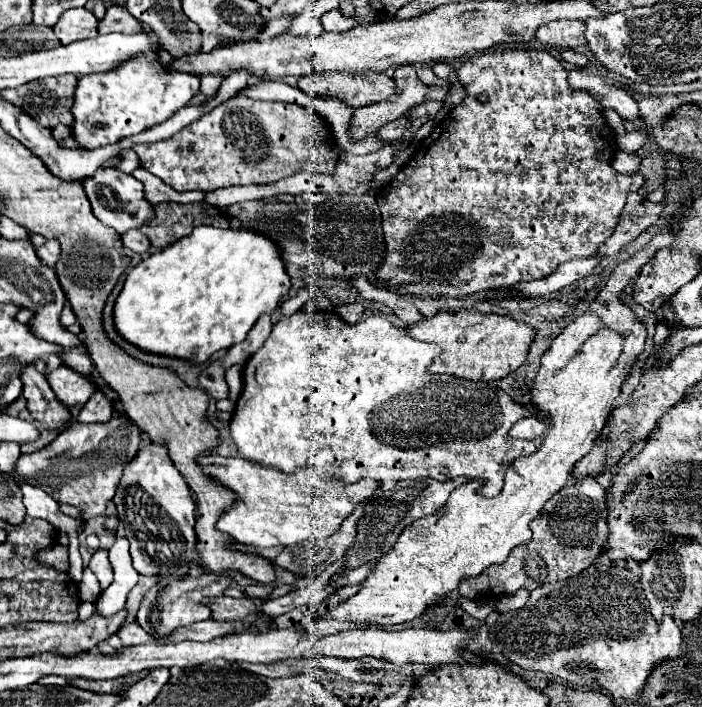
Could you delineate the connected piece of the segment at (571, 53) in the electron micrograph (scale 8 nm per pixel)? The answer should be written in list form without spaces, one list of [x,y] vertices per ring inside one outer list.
[[[569,48],[561,50],[561,57],[566,62],[578,68],[583,68],[588,63],[588,59],[585,55]]]

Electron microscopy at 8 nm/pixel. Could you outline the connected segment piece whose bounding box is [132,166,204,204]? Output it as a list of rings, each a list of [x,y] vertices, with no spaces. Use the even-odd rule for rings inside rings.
[[[142,166],[136,168],[132,172],[132,176],[144,184],[144,198],[148,202],[152,202],[152,204],[168,202],[168,200],[174,200],[174,202],[196,202],[196,200],[204,198],[204,192],[184,192],[184,194],[180,194],[180,192],[172,190],[168,184],[164,184],[160,178],[150,174]]]

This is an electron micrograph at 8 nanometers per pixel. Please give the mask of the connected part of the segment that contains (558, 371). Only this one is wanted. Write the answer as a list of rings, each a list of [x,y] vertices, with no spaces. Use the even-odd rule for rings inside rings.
[[[670,222],[668,228],[656,234],[644,250],[616,266],[590,308],[564,328],[552,342],[548,354],[544,354],[532,386],[532,404],[546,412],[550,422],[540,420],[538,416],[528,416],[518,420],[510,430],[510,438],[542,440],[542,448],[530,456],[520,456],[510,464],[504,488],[498,496],[484,498],[478,492],[484,482],[472,480],[452,490],[448,502],[436,514],[406,526],[392,552],[380,558],[372,574],[362,582],[358,594],[310,624],[308,634],[312,634],[312,638],[350,628],[366,628],[368,624],[410,622],[418,618],[426,606],[458,588],[464,576],[476,576],[490,564],[504,562],[514,546],[530,540],[532,532],[528,524],[538,516],[548,498],[560,488],[572,484],[572,468],[584,458],[584,454],[588,454],[588,450],[592,450],[630,366],[644,348],[646,328],[638,322],[634,312],[622,304],[622,288],[628,280],[636,278],[654,252],[672,244],[676,230],[678,224]]]

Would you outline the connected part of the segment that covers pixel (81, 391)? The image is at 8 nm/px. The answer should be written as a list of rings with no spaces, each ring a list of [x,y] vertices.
[[[60,366],[60,368],[52,370],[46,378],[48,378],[56,398],[68,408],[72,408],[76,404],[84,404],[96,392],[96,386],[98,386],[90,376],[86,376],[78,370],[72,370],[70,366]]]

